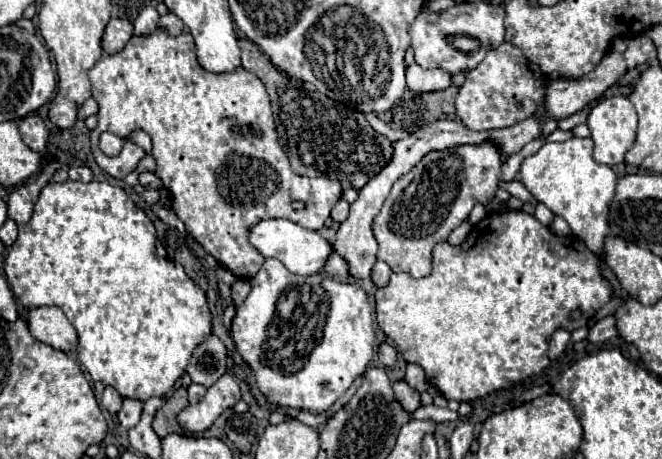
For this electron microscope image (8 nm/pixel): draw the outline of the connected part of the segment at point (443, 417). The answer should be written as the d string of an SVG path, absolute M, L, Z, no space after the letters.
M428 405L428 407L420 407L412 413L414 419L432 419L432 421L438 421L438 423L444 423L444 421L458 421L460 415L456 411L450 411L448 407L440 409L436 405Z

